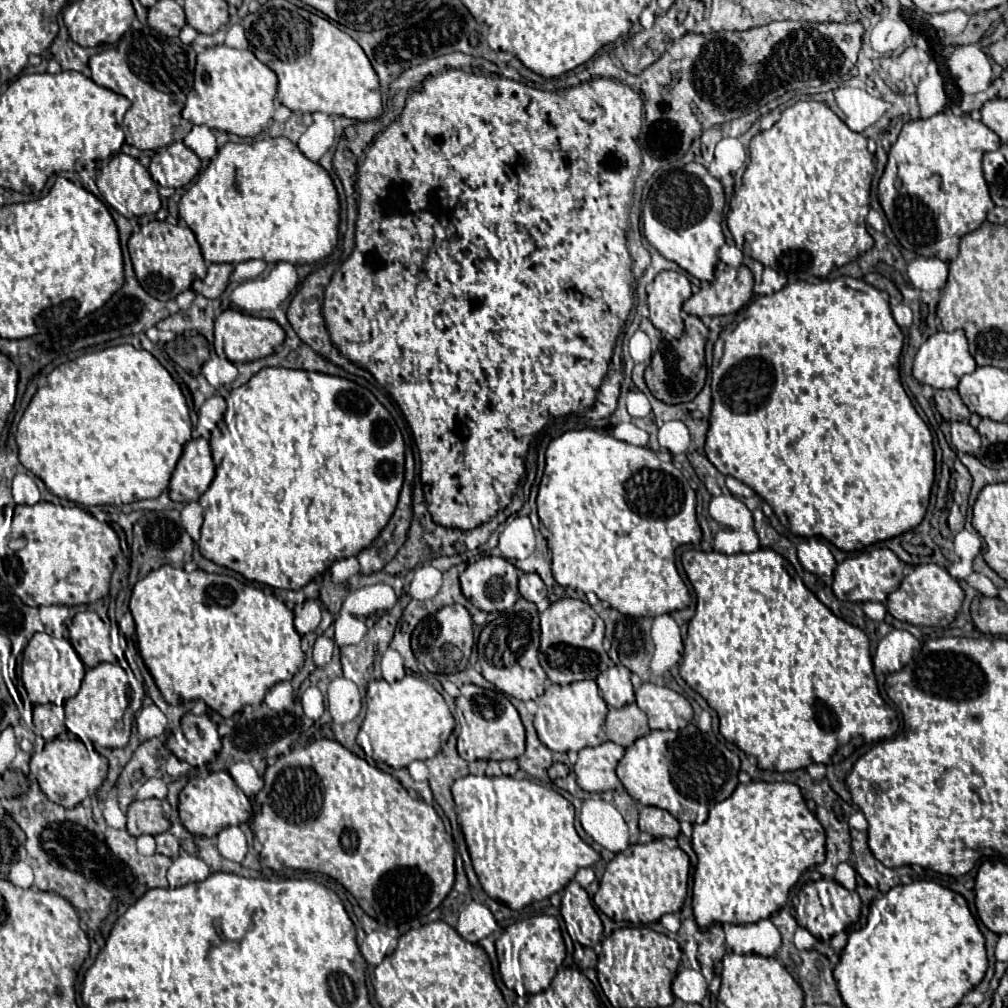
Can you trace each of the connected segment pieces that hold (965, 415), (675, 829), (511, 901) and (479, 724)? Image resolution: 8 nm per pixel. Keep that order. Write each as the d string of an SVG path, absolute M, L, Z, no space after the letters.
M936 390L934 404L942 418L948 422L968 422L970 418L970 412L956 390Z
M644 806L640 812L640 830L654 838L676 838L680 834L680 822L666 810Z
M466 776L454 782L451 792L457 820L464 832L468 852L484 892L512 910L522 910L536 900L544 900L554 892L560 892L580 868L592 866L601 859L600 854L578 836L574 828L574 806L554 788L535 779Z
M464 684L456 698L455 718L461 725L457 738L457 751L466 761L518 758L524 752L524 726L518 710L500 690L486 690L474 684Z

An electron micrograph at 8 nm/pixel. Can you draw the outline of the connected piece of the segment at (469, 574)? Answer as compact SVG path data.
M482 556L460 572L464 596L484 612L506 612L518 600L518 570L498 556Z

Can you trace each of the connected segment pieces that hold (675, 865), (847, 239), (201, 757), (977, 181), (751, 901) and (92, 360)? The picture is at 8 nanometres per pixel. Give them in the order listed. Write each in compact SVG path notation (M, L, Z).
M664 840L632 844L608 862L600 888L594 894L594 904L620 926L652 924L662 914L680 912L688 890L688 874L690 858L678 846L670 848Z
M816 100L796 102L794 106L790 106L790 108L786 108L782 112L782 118L770 130L764 130L764 132L756 134L750 140L748 150L750 150L750 164L748 164L748 168L746 168L746 172L742 176L742 182L734 187L734 196L732 196L732 202L730 202L730 212L728 212L726 222L728 222L728 228L730 228L736 244L742 244L742 248L744 248L746 236L748 234L754 236L754 240L748 242L750 256L754 260L758 260L764 266L776 270L780 276L786 276L788 282L798 282L798 280L826 278L834 268L840 268L840 266L852 262L852 260L856 260L860 254L868 252L874 246L874 240L872 240L872 236L866 230L866 214L870 210L870 184L872 184L876 172L874 158L872 158L872 154L866 148L866 136L862 136L858 132L852 132L826 104L816 102Z
M188 714L168 736L168 748L191 766L207 764L220 752L220 736L216 724L206 714Z
M936 114L902 126L878 182L878 200L906 250L944 262L956 260L960 238L976 230L994 208L982 174L982 156L998 148L1000 138L968 114Z
M792 782L740 784L730 798L710 808L704 824L694 826L692 848L698 856L692 910L700 930L714 924L754 924L780 910L804 870L822 864L824 832Z
M130 344L124 346L114 346L114 348L104 348L104 350L94 350L85 352L82 356L78 356L76 360L64 362L58 368L54 368L48 376L48 384L44 388L38 388L32 402L28 404L20 424L18 424L18 432L16 432L16 444L20 450L20 462L26 470L30 470L32 474L36 474L48 488L48 492L52 492L54 496L72 500L76 504L84 504L84 506L102 506L102 504L130 504L136 500L144 500L144 498L158 498L170 482L170 476L176 468L176 462L182 456L184 444L192 440L192 420L190 420L190 410L186 406L186 398L180 390L180 386L176 384L176 380L170 376L170 372L146 350L136 350Z

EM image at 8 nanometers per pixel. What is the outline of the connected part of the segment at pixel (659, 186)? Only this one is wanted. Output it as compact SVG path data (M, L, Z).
M690 162L680 170L664 172L650 188L642 208L646 240L668 260L676 262L698 280L712 280L718 250L724 244L720 228L724 210L722 184L702 164Z

